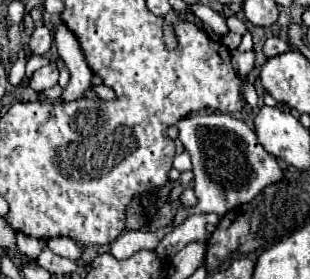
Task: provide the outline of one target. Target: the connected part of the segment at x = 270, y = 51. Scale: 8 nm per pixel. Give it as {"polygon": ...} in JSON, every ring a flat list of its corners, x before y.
{"polygon":[[272,36,272,38,266,40,262,52,264,52,266,58,272,58,272,56,278,56,278,54,284,54,284,52,290,52,290,50,292,50,292,46,290,46,288,40,282,40,278,36]]}

